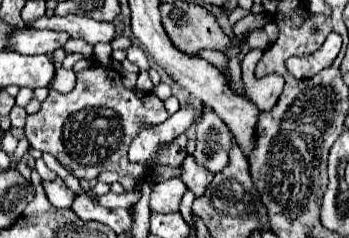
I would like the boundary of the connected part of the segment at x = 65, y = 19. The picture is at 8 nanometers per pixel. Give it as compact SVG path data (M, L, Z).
M42 16L34 22L30 22L32 28L48 28L48 30L64 30L72 38L82 38L90 44L110 44L114 40L116 28L112 22L98 22L84 16Z

